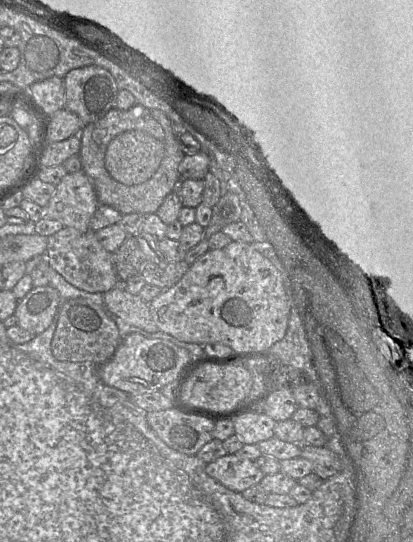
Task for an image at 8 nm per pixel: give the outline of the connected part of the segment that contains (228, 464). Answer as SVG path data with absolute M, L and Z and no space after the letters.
M227 454L206 465L206 473L226 488L242 493L259 484L265 474L255 461Z

